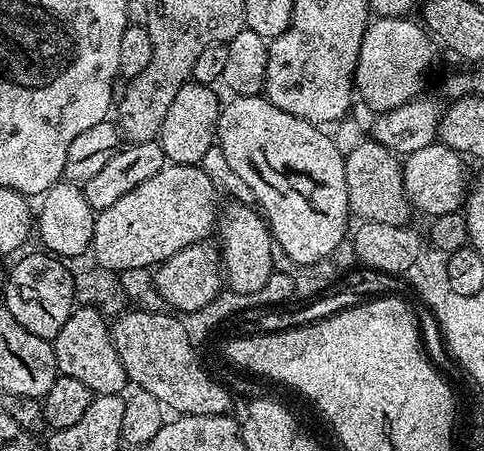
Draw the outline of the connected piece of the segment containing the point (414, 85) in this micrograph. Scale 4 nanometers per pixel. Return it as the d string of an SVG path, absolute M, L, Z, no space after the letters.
M376 17L364 31L362 49L358 49L354 87L359 98L361 95L373 107L373 112L393 111L395 107L411 103L421 94L420 74L432 63L433 40L419 22L412 21L408 17Z

